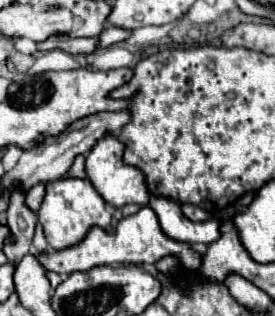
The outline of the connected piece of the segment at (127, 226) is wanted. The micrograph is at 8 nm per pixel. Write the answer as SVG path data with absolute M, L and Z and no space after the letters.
M143 207L139 209L139 213L131 215L131 217L123 217L117 225L117 229L113 233L103 231L101 227L93 227L87 237L77 243L75 247L63 249L63 251L49 251L45 255L37 255L39 263L55 273L73 273L73 271L89 271L91 267L97 265L113 265L113 263L131 263L131 265L141 265L141 263L157 263L161 257L177 257L181 261L181 265L189 271L197 271L203 263L203 257L191 249L191 245L169 239L157 221L157 215L151 207Z

